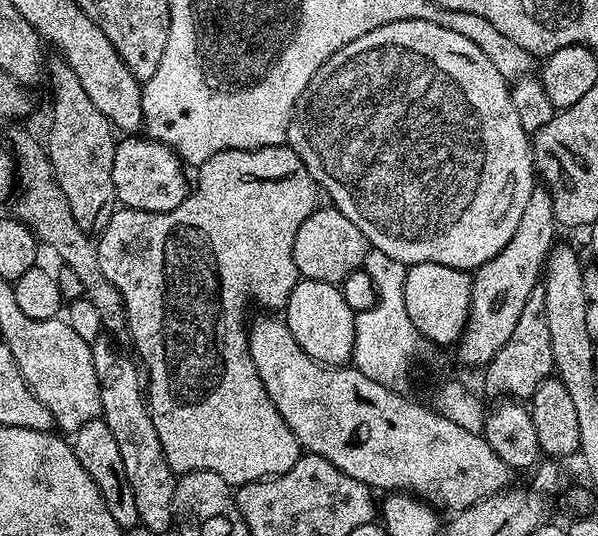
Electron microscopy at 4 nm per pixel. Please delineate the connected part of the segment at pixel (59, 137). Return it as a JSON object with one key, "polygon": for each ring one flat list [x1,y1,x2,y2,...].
{"polygon":[[53,55,50,61,48,58,47,77,48,73,49,85,53,88,53,122,49,125,47,140,49,162,63,195,67,195,67,203,71,203,71,213,79,227,90,235,100,235,119,207,115,179,111,175,118,138,99,107,87,99,87,91,83,91,75,71,71,71,60,55]]}

